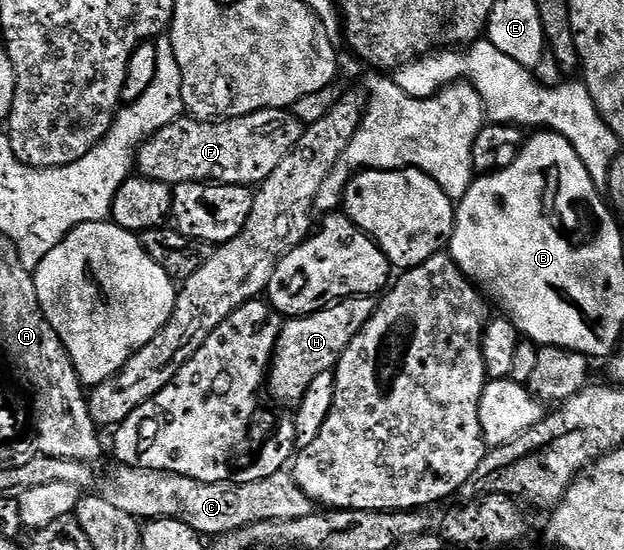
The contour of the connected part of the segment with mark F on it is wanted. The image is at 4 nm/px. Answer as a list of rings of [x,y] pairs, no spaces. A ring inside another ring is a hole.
[[[286,107],[277,109],[261,109],[252,115],[242,115],[236,119],[217,119],[208,121],[194,117],[180,117],[174,119],[169,125],[153,137],[149,137],[139,146],[137,156],[137,171],[145,179],[161,181],[162,183],[235,183],[239,187],[254,188],[261,185],[285,161],[285,157],[301,141],[305,130],[304,120],[295,116],[294,110]]]

